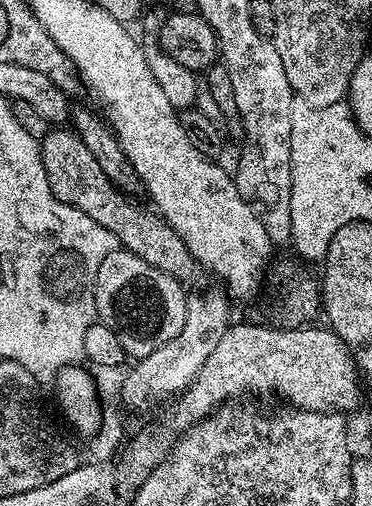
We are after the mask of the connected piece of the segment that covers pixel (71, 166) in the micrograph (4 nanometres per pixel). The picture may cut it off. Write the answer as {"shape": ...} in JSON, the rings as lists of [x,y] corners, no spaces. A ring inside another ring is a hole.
{"shape":[[[51,127],[39,141],[39,163],[45,167],[45,175],[49,179],[49,187],[53,191],[53,195],[57,199],[61,199],[61,203],[69,203],[69,207],[77,207],[77,211],[85,211],[85,215],[89,215],[93,219],[93,223],[101,223],[101,227],[105,227],[105,231],[113,231],[116,242],[133,255],[145,259],[145,263],[165,271],[165,275],[179,281],[184,287],[195,287],[191,285],[198,283],[201,266],[189,251],[189,247],[185,247],[185,243],[177,235],[177,231],[173,231],[173,227],[169,227],[169,223],[163,220],[158,213],[154,211],[146,213],[141,206],[131,202],[134,200],[128,194],[121,189],[116,189],[115,184],[109,179],[109,175],[105,175],[105,171],[101,171],[97,159],[93,159],[89,147],[85,147],[79,134],[70,128],[67,128],[68,130],[63,128],[67,127]]]}

